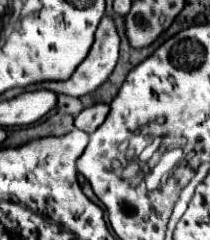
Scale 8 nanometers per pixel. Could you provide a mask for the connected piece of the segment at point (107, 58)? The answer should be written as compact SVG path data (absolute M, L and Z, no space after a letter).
M103 16L95 42L87 54L87 58L81 62L81 66L75 70L75 74L63 82L39 82L33 86L27 86L27 90L47 88L55 90L57 94L69 94L69 96L85 96L95 92L111 72L115 70L115 64L119 60L119 44L121 38L117 34L117 26L111 16Z

